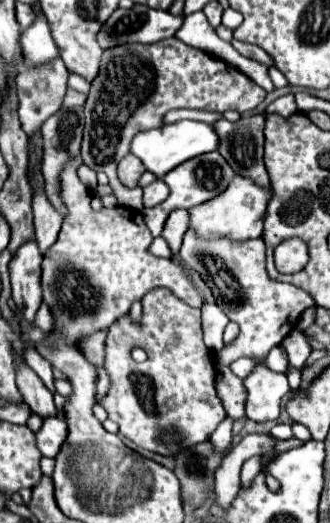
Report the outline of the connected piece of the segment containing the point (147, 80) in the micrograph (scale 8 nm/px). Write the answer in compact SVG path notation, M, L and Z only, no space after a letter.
M174 37L150 45L124 43L120 47L110 47L108 51L102 51L100 71L90 83L84 103L84 165L108 175L112 191L116 195L124 193L122 207L142 211L142 189L122 187L116 175L116 167L120 159L130 153L130 141L138 131L160 127L164 113L170 109L200 109L212 113L236 109L238 113L246 113L258 107L264 97L266 91L244 73Z

